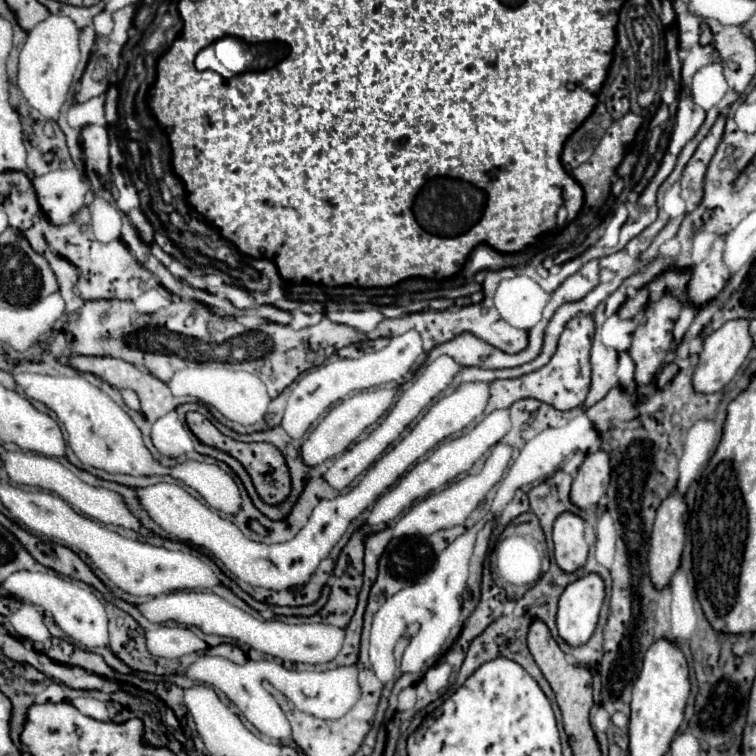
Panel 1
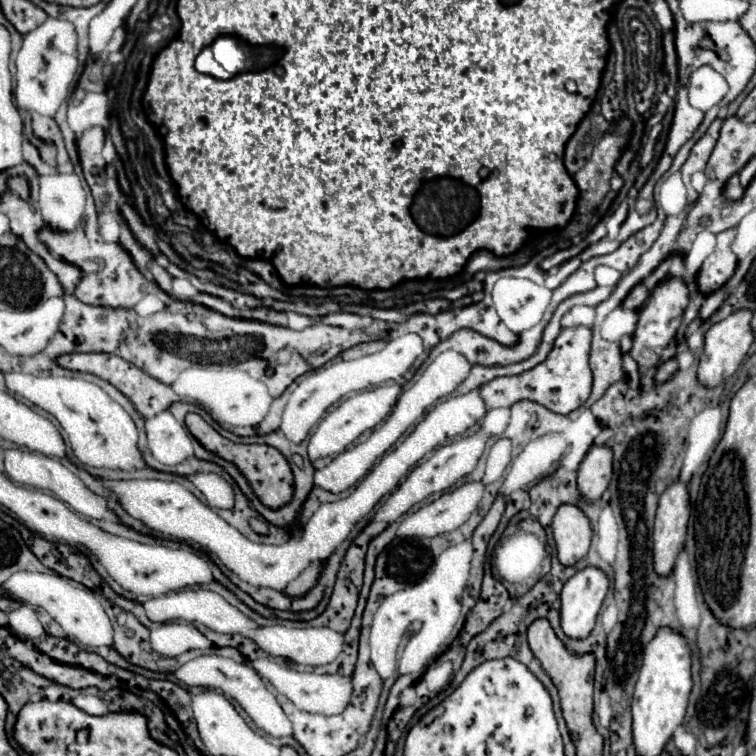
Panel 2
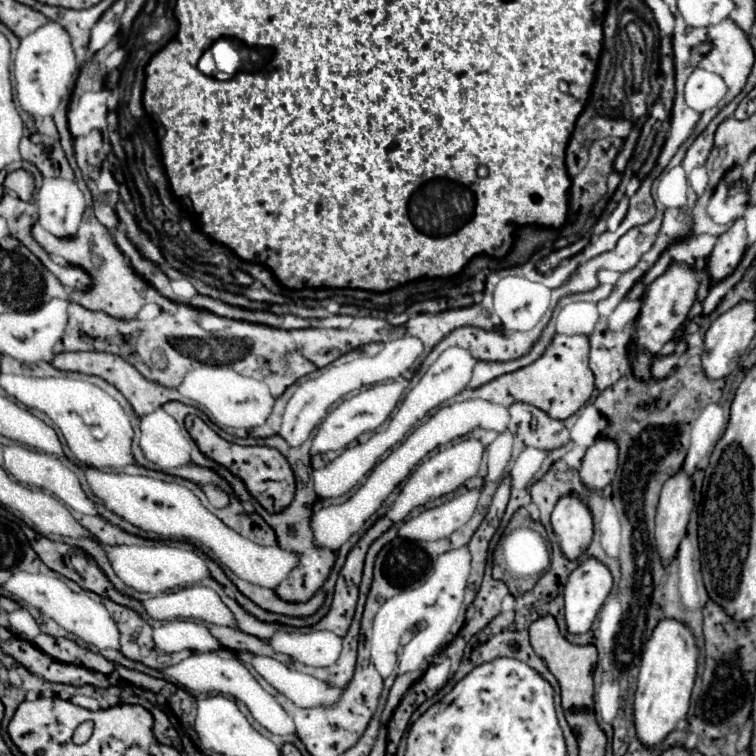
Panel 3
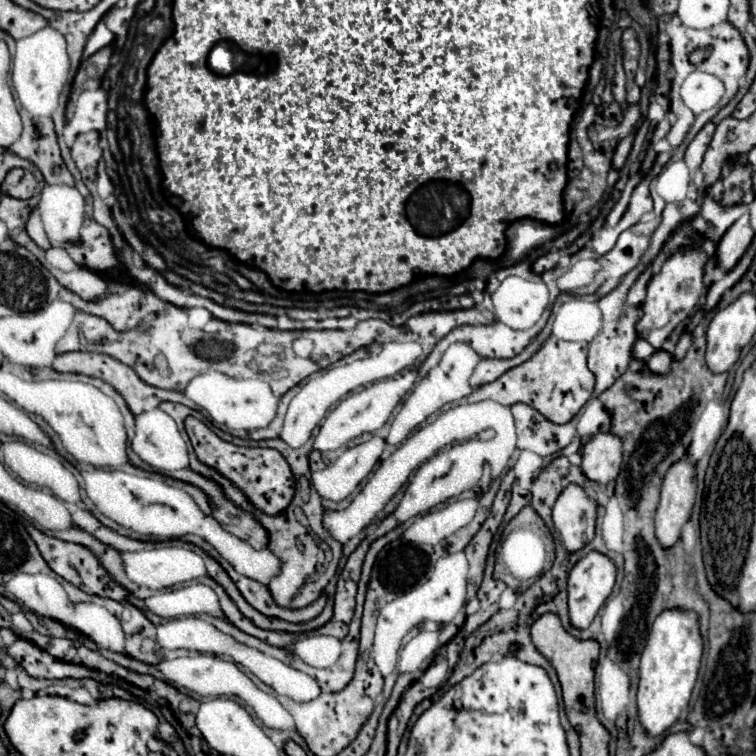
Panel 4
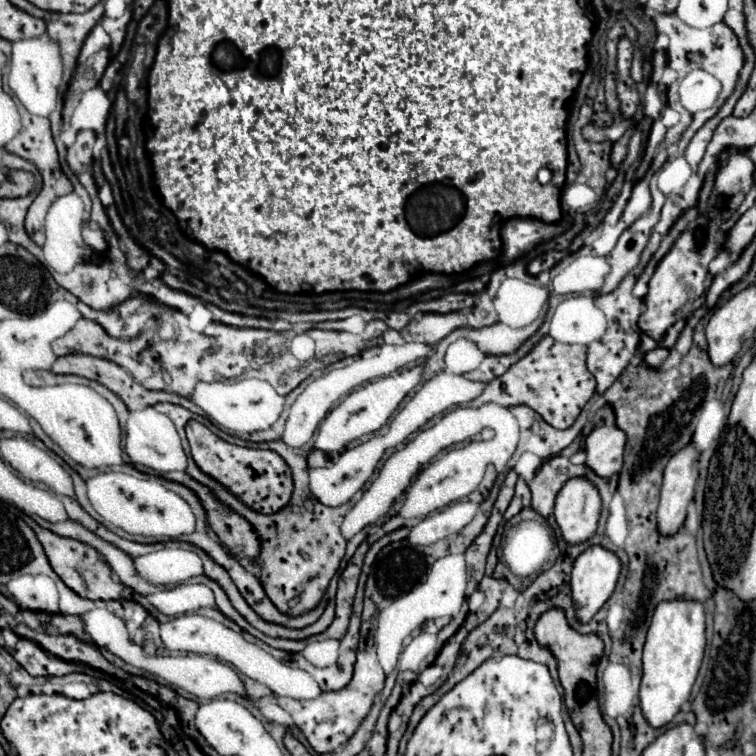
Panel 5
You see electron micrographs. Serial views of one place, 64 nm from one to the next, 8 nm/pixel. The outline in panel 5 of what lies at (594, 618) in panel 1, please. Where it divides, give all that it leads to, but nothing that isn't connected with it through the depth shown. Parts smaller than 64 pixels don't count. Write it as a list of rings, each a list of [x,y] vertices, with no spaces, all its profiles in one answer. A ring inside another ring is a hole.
[[[592,546],[576,558],[570,588],[572,588],[572,602],[576,608],[576,618],[580,622],[588,622],[604,606],[604,602],[612,596],[614,586],[620,576],[620,568],[622,568],[622,564],[620,564],[618,556],[610,550],[604,550],[602,546]]]

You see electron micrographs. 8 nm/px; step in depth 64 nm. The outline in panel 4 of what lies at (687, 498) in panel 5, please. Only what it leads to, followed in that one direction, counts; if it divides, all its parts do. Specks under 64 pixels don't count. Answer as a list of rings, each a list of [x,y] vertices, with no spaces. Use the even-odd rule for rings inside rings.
[[[688,458],[678,460],[664,476],[662,496],[656,510],[656,538],[662,548],[670,548],[680,540],[682,526],[690,518],[696,498],[694,466]]]

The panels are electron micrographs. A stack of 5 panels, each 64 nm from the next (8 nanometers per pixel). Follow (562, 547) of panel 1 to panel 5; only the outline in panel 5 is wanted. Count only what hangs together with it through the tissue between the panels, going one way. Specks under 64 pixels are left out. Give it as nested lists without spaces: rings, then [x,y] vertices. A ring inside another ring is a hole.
[[[586,478],[568,480],[568,484],[564,484],[556,496],[554,518],[570,546],[586,542],[594,536],[600,508],[602,500],[598,490]]]

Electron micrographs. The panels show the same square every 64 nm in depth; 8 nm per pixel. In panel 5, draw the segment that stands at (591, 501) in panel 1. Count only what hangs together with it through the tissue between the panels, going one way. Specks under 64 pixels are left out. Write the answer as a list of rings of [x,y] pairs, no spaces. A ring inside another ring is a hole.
[[[598,426],[586,438],[586,466],[600,478],[612,478],[622,468],[622,454],[624,454],[626,436],[620,428],[612,426]]]

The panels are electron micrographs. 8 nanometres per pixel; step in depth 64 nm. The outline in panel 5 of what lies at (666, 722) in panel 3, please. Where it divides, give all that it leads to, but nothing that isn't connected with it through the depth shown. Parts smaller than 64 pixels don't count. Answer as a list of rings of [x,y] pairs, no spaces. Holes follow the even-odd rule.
[[[686,600],[662,602],[654,612],[642,654],[644,674],[640,684],[640,708],[652,728],[666,726],[690,698],[706,646],[704,620],[704,606]]]

